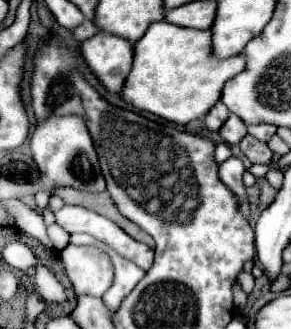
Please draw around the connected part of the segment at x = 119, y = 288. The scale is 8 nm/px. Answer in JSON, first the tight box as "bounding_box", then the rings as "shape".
{"bounding_box":[97,246,145,312],"shape":[[[97,246],[97,248],[105,250],[105,252],[109,254],[109,258],[111,258],[113,266],[115,266],[115,282],[113,282],[113,286],[103,294],[105,306],[107,306],[111,312],[115,312],[115,310],[119,308],[121,300],[123,300],[123,298],[135,288],[135,284],[145,276],[145,272],[143,272],[137,264],[133,264],[133,262],[125,260],[123,256],[119,256],[113,248],[107,248],[107,246]]]}

